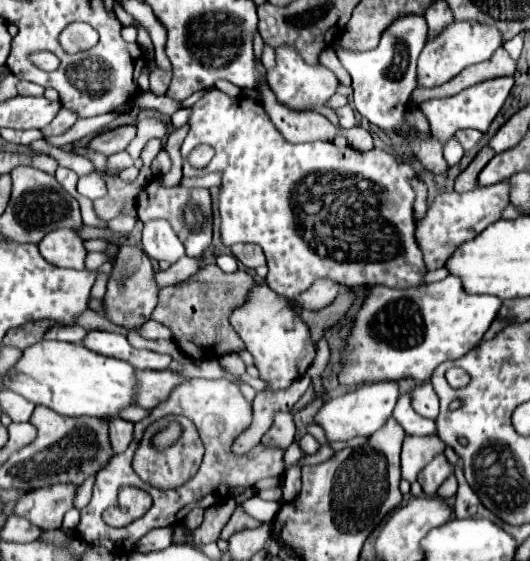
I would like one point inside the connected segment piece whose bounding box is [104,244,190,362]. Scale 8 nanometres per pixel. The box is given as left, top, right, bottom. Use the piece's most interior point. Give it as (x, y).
(132, 293)

